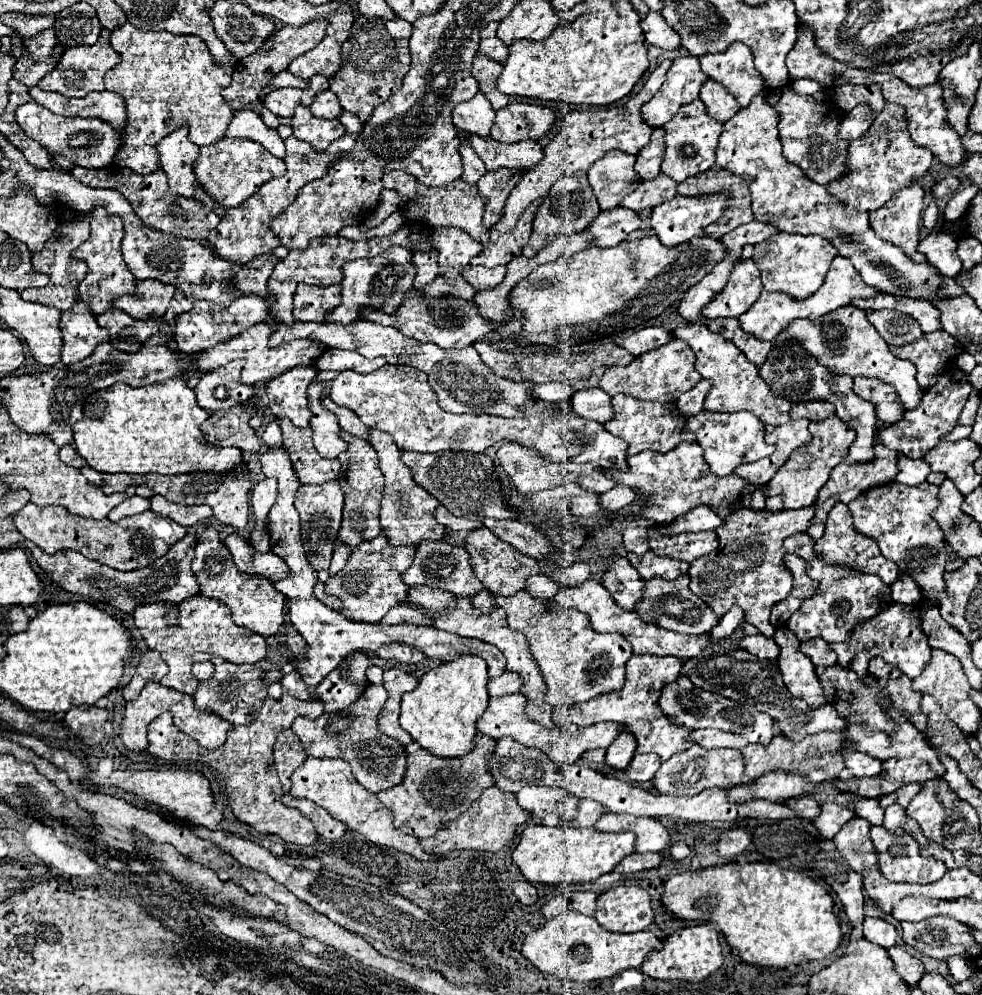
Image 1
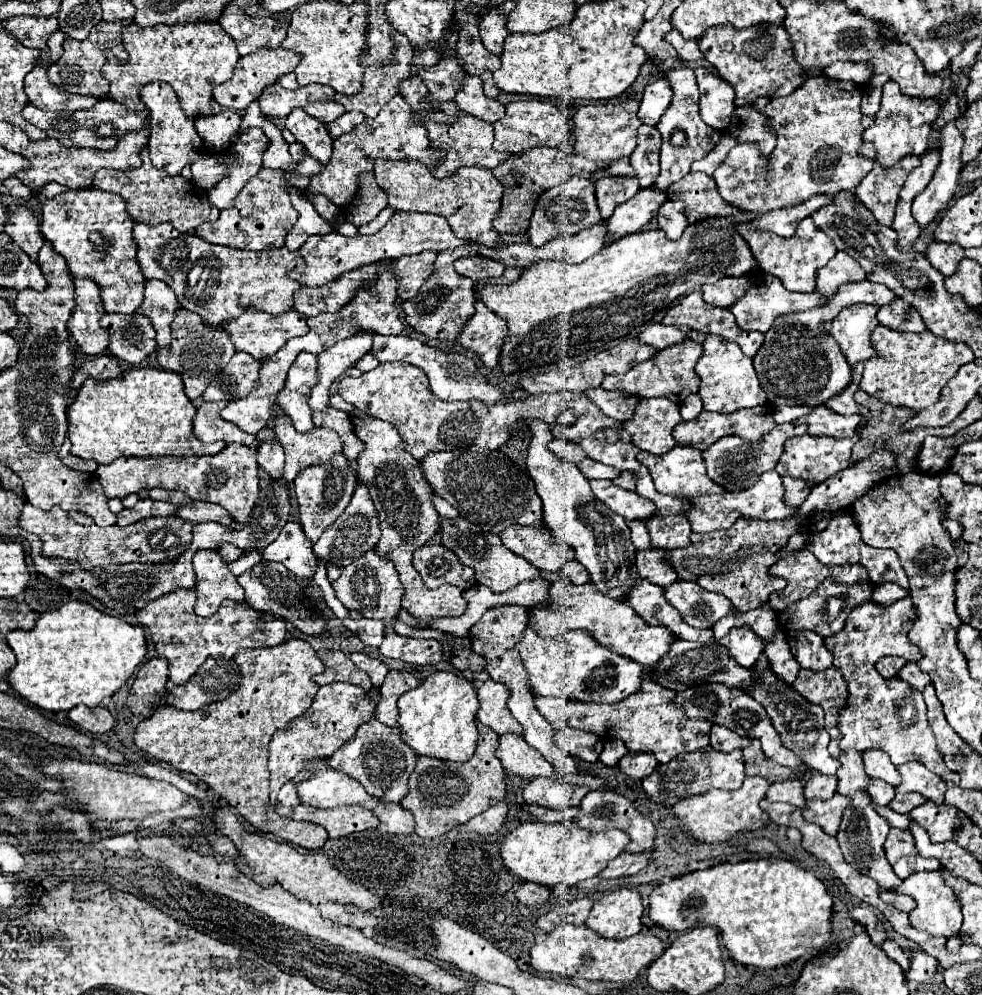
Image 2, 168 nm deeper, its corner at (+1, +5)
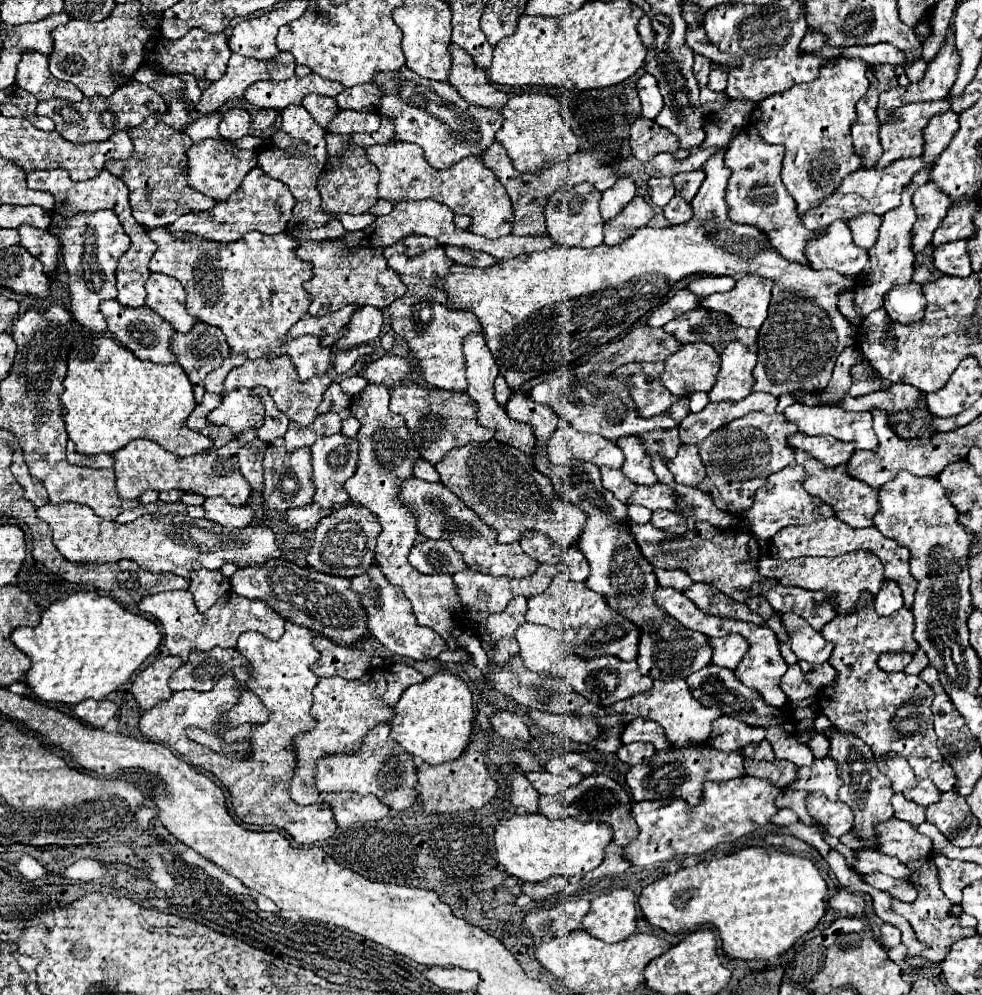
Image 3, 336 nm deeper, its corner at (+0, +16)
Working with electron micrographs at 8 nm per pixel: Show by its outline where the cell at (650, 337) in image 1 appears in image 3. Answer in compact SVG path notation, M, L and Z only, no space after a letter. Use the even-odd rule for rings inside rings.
M701 308L671 320L663 328L671 332L681 344L707 342L711 346L717 346L723 336L723 328L719 326L719 322L707 310L701 310Z

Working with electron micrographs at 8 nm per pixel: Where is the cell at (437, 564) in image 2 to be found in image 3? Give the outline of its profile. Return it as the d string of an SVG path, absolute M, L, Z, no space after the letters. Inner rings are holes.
M425 540L411 548L409 562L421 574L455 574L467 568L449 540Z

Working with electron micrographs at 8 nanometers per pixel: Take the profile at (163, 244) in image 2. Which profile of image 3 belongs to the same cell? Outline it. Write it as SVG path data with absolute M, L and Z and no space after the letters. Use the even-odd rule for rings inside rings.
M167 228L149 230L149 236L157 244L157 252L153 254L151 264L149 264L151 272L161 272L161 274L177 278L187 292L187 310L193 316L199 316L201 322L221 328L223 334L227 336L227 344L233 352L247 352L250 360L270 353L273 356L287 354L291 358L293 366L297 368L299 380L309 380L317 374L327 372L329 360L331 360L331 350L323 348L319 344L319 338L315 338L311 334L299 336L299 338L287 336L291 325L308 313L311 300L303 288L303 282L311 280L311 276L313 276L311 264L307 264L295 256L297 248L295 248L295 242L291 240L291 236L285 236L285 234L267 236L267 234L259 234L259 232L249 232L247 236L243 236L237 242L231 242L231 244L219 244L219 242L209 242L209 240L191 240L191 238L175 240L175 236L171 236L167 232Z

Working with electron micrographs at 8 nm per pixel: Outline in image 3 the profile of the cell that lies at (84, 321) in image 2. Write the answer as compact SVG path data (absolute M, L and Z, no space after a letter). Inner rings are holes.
M97 210L91 214L79 212L71 218L61 218L57 212L53 212L51 228L63 246L63 262L69 274L73 318L93 332L105 332L107 324L103 320L103 314L99 312L99 302L117 296L115 270L119 258L129 250L129 236L123 232L117 214L111 210Z

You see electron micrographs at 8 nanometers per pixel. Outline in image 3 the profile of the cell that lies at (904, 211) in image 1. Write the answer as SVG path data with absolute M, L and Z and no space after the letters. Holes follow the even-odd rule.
M947 100L935 102L913 102L901 106L893 112L895 124L881 124L879 140L883 146L883 156L875 168L885 168L893 160L911 158L923 154L923 130L927 128L929 120L937 114L945 114L951 110Z

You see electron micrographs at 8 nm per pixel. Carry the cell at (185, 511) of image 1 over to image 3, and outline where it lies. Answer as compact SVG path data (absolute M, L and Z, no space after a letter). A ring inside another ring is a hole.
M207 498L203 504L205 512L207 512L207 520L221 524L225 528L247 528L253 518L255 518L255 510L251 506L231 506L225 498Z

